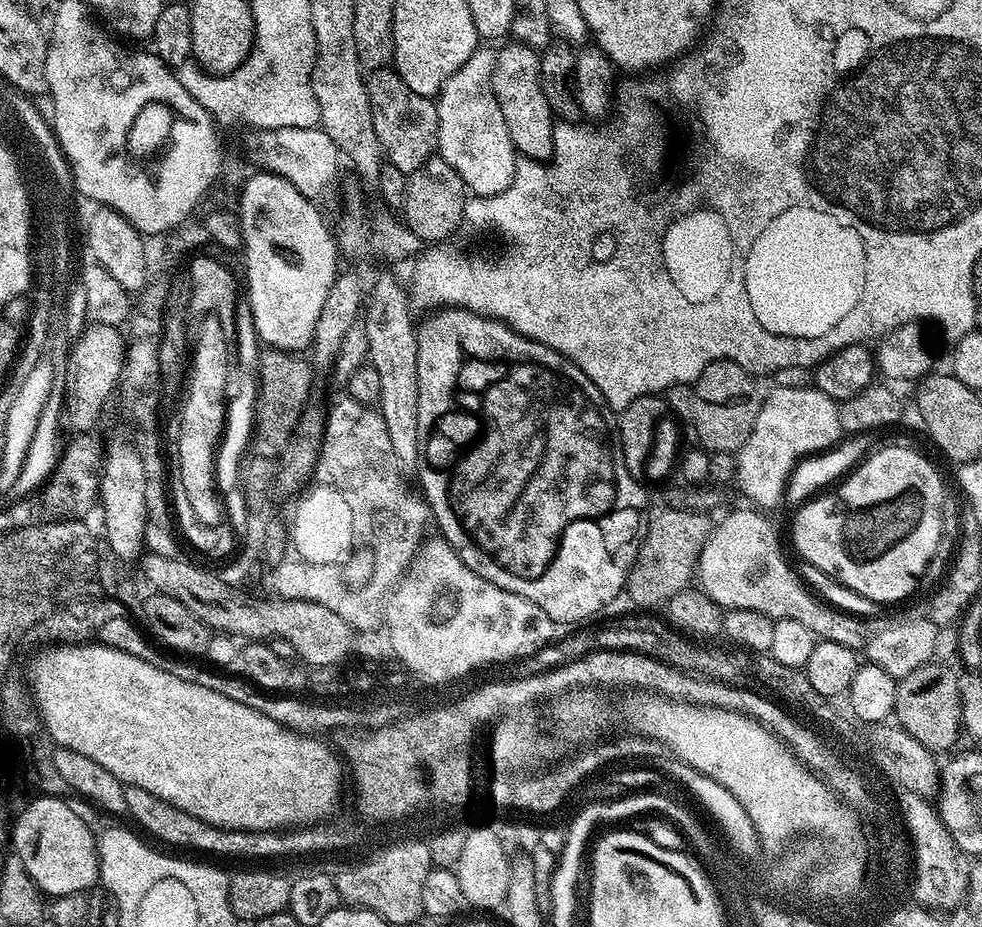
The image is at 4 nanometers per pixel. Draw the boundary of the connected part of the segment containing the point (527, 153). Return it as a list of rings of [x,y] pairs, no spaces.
[[[508,42],[504,49],[499,49],[496,52],[496,65],[492,75],[492,89],[498,98],[498,106],[502,106],[502,118],[506,118],[506,130],[510,134],[510,142],[516,147],[517,153],[521,157],[530,160],[551,161],[556,151],[554,146],[554,130],[556,129],[557,121],[550,110],[550,102],[546,102],[546,94],[542,94],[539,55],[524,44]]]

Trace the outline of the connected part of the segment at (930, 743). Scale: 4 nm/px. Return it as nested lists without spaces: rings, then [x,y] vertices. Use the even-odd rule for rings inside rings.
[[[936,662],[923,664],[918,670],[899,677],[896,686],[895,723],[935,754],[942,754],[947,748],[955,749],[956,739],[962,733],[963,706],[958,676],[948,668]]]

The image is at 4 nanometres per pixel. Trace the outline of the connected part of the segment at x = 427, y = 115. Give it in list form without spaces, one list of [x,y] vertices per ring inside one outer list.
[[[388,66],[369,71],[366,83],[370,110],[374,114],[374,134],[378,134],[381,153],[386,157],[387,163],[398,166],[398,170],[402,170],[406,174],[418,170],[418,166],[422,166],[422,162],[429,160],[437,151],[438,110],[436,100],[422,94],[414,94],[414,90],[410,90],[410,86],[406,86],[406,82],[402,82],[400,75]]]

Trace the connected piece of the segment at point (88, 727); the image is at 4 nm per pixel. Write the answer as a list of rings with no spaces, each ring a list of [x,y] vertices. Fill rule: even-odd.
[[[99,642],[85,643],[57,643],[55,646],[45,647],[45,652],[40,652],[32,660],[32,694],[31,699],[34,701],[35,711],[38,713],[43,731],[52,735],[52,744],[61,748],[69,748],[70,750],[78,750],[78,754],[86,754],[86,758],[94,758],[94,762],[98,762],[98,766],[106,766],[106,770],[110,770],[110,774],[114,774],[125,786],[141,788],[142,790],[150,790],[150,794],[154,794],[158,798],[162,798],[166,802],[170,802],[174,806],[178,806],[178,810],[182,810],[186,814],[194,814],[194,818],[205,820],[208,824],[213,824],[216,828],[232,828],[235,832],[275,832],[277,830],[295,830],[301,826],[312,826],[323,816],[328,816],[336,808],[336,803],[340,800],[340,764],[336,761],[337,753],[333,751],[327,744],[323,744],[315,735],[301,734],[284,728],[278,722],[274,722],[274,718],[266,718],[266,714],[258,714],[258,710],[250,710],[250,706],[242,706],[242,702],[234,702],[234,698],[226,698],[226,694],[214,694],[214,690],[206,690],[206,686],[198,686],[194,682],[186,682],[182,678],[178,678],[174,674],[170,674],[166,670],[158,670],[154,666],[150,666],[150,662],[142,662],[142,658],[134,658],[134,654],[126,654],[117,648],[111,648]]]

